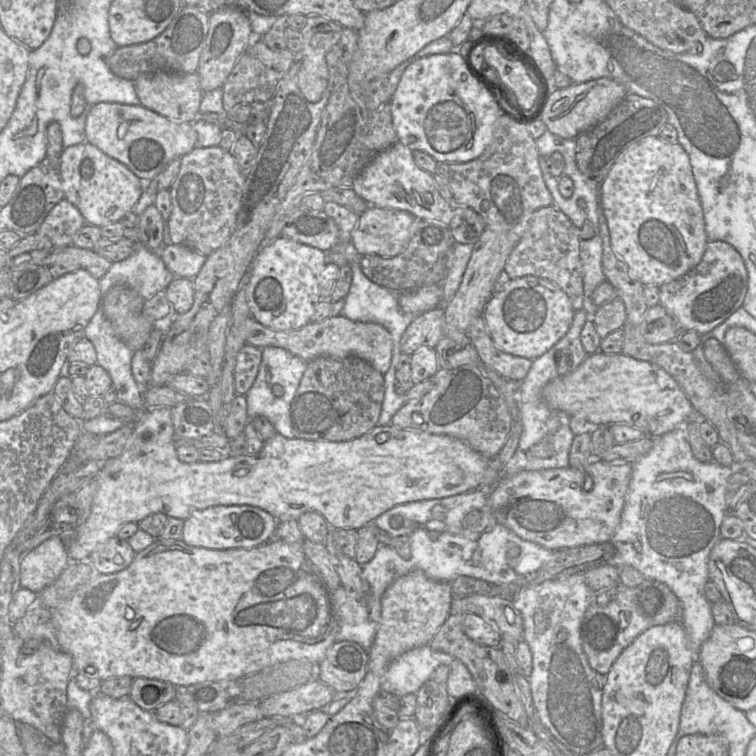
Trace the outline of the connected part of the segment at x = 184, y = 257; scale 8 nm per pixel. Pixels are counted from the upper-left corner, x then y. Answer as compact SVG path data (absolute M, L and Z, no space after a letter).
M163 245L158 251L165 266L175 275L193 279L204 265L207 256L185 245Z

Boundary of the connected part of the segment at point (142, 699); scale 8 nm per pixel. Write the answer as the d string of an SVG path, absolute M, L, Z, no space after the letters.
M133 678L129 698L140 708L154 711L175 698L176 687L167 681L158 679Z

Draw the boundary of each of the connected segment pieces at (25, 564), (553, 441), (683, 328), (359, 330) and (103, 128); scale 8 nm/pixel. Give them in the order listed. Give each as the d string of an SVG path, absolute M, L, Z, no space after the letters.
M58 536L51 537L23 554L20 586L38 594L54 582L70 562L63 540Z
M583 309L576 311L565 336L546 353L532 361L526 377L518 385L522 434L516 452L499 473L497 483L522 471L569 467L569 452L574 439L569 426L570 416L566 412L550 409L542 391L550 381L575 370L588 356L580 339L581 330L588 319L590 317Z
M708 241L700 263L683 276L659 287L659 304L676 321L681 332L695 331L704 335L723 323L743 304L747 293L748 274L741 255L724 241Z
M343 315L328 317L319 322L311 321L297 330L273 330L252 317L246 321L246 343L259 348L280 347L306 362L321 356L357 356L383 375L388 371L393 356L393 338L387 328L375 322L353 321Z
M100 102L89 109L85 142L124 164L143 182L152 180L169 163L191 152L197 145L197 132L191 123L176 123L142 105Z

